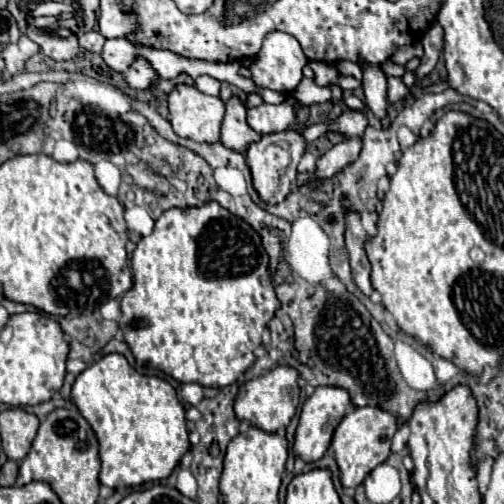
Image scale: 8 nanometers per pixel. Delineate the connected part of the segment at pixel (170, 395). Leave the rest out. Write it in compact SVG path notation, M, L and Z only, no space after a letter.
M106 354L72 384L72 404L92 426L100 446L100 484L108 488L164 480L190 450L186 416L176 390L162 378L138 374L122 354Z

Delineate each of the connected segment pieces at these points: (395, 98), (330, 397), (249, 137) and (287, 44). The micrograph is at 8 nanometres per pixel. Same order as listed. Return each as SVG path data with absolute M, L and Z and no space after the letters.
M390 76L390 78L388 78L388 84L392 84L392 86L388 88L388 98L390 98L390 104L400 102L400 100L408 94L408 88L406 88L406 84L402 82L402 78Z
M318 386L314 390L314 394L304 402L302 412L300 412L300 422L294 434L294 454L298 458L302 458L304 462L316 462L324 456L324 452L330 446L334 428L340 424L340 420L344 418L346 410L350 406L350 396L346 390L342 388L334 388L334 386Z
M238 96L226 102L226 116L222 122L222 138L220 142L236 152L246 152L250 144L258 142L260 134L254 132L246 124L246 106L240 102Z
M270 32L248 70L252 74L252 82L258 88L270 88L288 96L300 84L306 62L308 58L304 56L294 36L284 32Z

